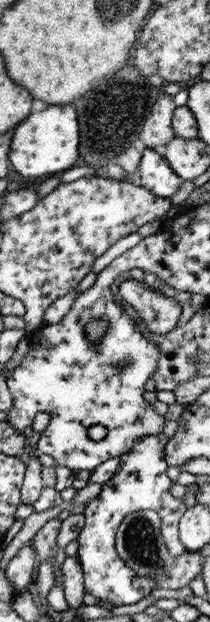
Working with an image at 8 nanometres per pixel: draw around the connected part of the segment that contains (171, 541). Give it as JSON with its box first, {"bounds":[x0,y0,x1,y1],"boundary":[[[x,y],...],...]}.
{"bounds":[76,432,187,606],"boundary":[[[163,432],[139,439],[133,450],[121,454],[122,462],[118,472],[102,484],[100,494],[87,502],[83,512],[85,526],[76,538],[79,542],[77,559],[83,570],[83,584],[86,594],[107,601],[108,606],[134,604],[141,598],[150,596],[150,592],[154,590],[154,582],[150,578],[138,577],[118,556],[114,536],[124,516],[136,510],[155,510],[162,520],[161,531],[170,555],[176,557],[187,550],[179,537],[179,520],[187,511],[187,506],[183,499],[175,498],[170,493],[175,481],[167,475],[168,466],[163,457],[168,442]]]}

